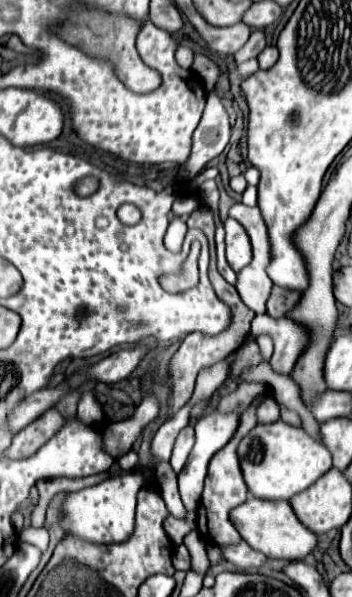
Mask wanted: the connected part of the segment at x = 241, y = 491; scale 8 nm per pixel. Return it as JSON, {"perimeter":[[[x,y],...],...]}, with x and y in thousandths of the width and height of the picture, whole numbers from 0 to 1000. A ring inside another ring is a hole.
{"perimeter":[[[736,662],[736,668],[724,668],[724,675],[713,675],[713,682],[702,682],[702,688],[690,688],[668,732],[634,752],[622,752],[605,762],[605,769],[594,776],[594,786],[588,786],[582,819],[577,819],[577,829],[571,829],[571,849],[565,849],[565,859],[560,859],[560,889],[565,889],[565,896],[577,896],[577,889],[582,889],[588,899],[622,916],[668,913],[685,903],[685,896],[673,893],[673,886],[651,873],[651,856],[702,839],[702,812],[690,806],[679,769],[673,769],[673,742],[690,735],[690,729],[702,729],[724,715],[724,682],[736,682],[736,675],[747,675],[753,665],[759,662]]]}

